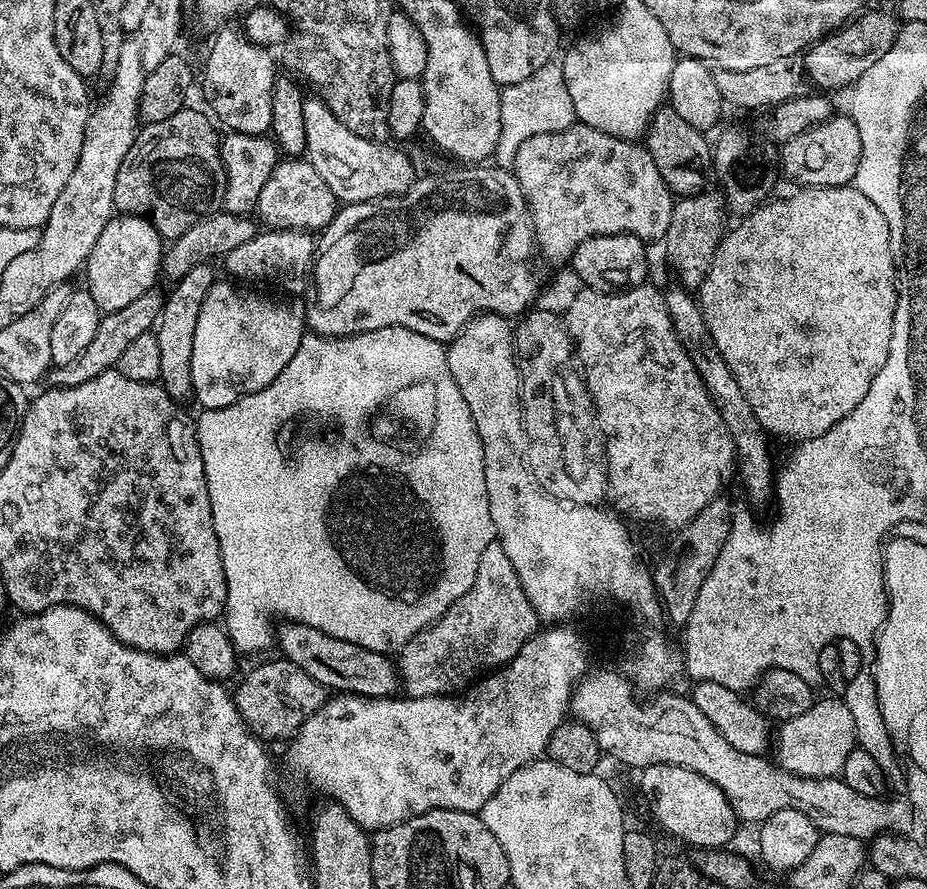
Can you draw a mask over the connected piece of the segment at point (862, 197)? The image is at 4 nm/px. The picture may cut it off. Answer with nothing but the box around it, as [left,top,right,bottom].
[698,186,898,442]

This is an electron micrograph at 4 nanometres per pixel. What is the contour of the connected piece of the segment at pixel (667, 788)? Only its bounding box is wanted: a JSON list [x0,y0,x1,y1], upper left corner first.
[639,764,738,850]

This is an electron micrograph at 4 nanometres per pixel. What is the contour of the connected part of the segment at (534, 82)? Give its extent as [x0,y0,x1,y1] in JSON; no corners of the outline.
[494,58,577,165]

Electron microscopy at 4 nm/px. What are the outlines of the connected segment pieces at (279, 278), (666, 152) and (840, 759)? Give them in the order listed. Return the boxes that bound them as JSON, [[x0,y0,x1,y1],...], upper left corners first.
[[222,228,318,292],[646,106,713,197],[774,699,857,778]]

